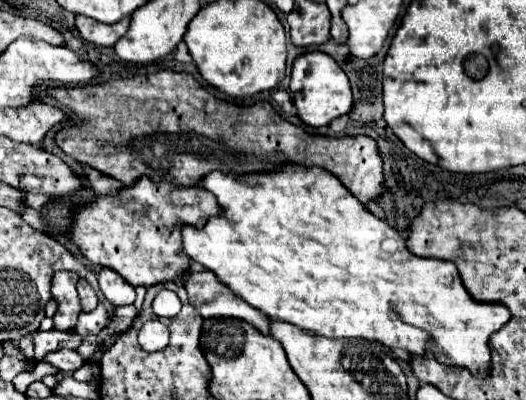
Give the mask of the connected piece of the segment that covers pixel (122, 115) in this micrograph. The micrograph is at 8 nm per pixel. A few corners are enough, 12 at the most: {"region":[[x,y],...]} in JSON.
{"region":[[190,73],[48,87],[56,145],[132,185],[320,165],[382,193],[366,135],[324,137]]}

